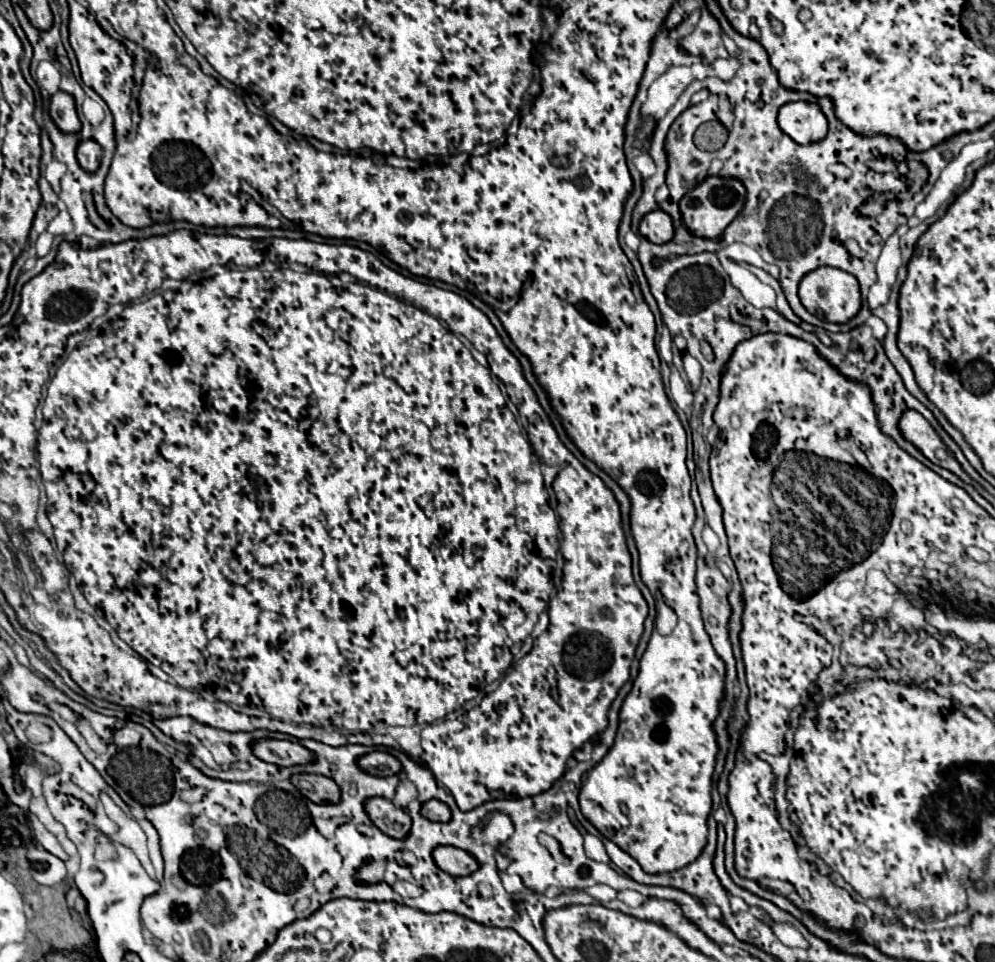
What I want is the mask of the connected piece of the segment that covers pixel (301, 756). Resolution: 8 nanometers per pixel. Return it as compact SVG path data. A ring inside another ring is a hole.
M256 739L250 743L250 747L258 759L280 767L310 763L314 759L314 755L306 747L288 739Z

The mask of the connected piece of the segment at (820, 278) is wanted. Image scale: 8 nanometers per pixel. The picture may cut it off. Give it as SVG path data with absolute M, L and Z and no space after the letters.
M818 267L810 273L806 273L806 277L802 277L802 281L800 281L798 297L808 313L816 315L818 319L830 321L830 323L850 321L862 305L860 287L858 287L856 277L852 277L850 273L846 273L842 269L834 269L834 267Z

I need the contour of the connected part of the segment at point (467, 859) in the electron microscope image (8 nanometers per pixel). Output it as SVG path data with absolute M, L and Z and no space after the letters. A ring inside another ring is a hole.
M436 847L432 859L444 873L454 877L464 877L478 869L478 861L458 847Z

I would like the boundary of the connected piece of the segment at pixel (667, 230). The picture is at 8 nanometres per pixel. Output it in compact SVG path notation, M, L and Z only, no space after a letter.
M654 209L650 213L646 213L640 221L638 227L640 235L652 243L668 243L674 237L674 225L668 213L664 213L662 209Z

